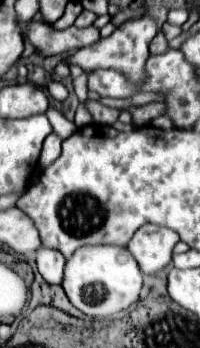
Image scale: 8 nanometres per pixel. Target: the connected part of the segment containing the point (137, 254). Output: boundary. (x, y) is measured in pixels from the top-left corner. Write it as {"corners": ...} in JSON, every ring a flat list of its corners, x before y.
{"corners":[[142,225,126,249,138,261,142,273,156,273,170,265,172,249,180,241,178,233,162,225]]}

